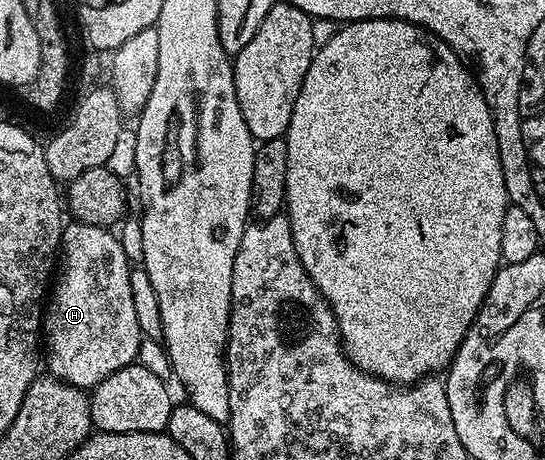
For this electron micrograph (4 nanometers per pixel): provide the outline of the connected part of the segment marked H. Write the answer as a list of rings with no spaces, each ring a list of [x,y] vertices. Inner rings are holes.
[[[77,220],[63,229],[60,247],[62,275],[59,278],[57,275],[44,306],[42,330],[45,349],[46,346],[50,349],[49,373],[87,392],[99,386],[112,372],[135,365],[143,340],[140,324],[136,324],[136,307],[132,305],[132,262],[126,259],[126,250],[114,232],[105,226],[93,226]]]

